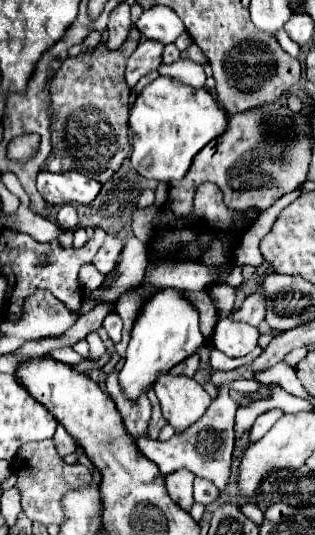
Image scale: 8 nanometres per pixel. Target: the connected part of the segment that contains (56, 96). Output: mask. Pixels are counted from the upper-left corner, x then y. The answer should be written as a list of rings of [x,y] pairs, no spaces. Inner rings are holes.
[[[136,28],[130,30],[126,42],[118,50],[108,50],[106,44],[100,44],[92,54],[78,54],[76,58],[66,58],[60,70],[54,74],[50,82],[50,134],[52,134],[52,152],[46,164],[40,170],[46,172],[82,172],[106,184],[114,172],[118,172],[122,160],[130,154],[130,140],[128,140],[128,110],[132,100],[132,90],[124,80],[126,60],[138,48],[140,32]]]

